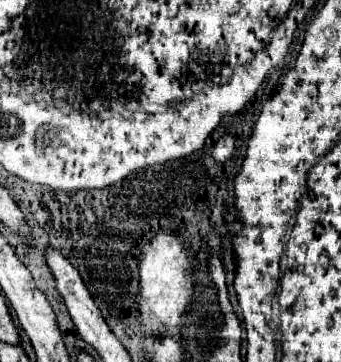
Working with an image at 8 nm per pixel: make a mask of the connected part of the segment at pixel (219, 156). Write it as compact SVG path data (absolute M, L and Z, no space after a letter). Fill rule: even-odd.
M226 133L224 137L220 137L218 139L218 143L214 145L214 149L212 149L212 157L218 161L218 163L224 163L226 159L230 159L232 157L232 153L234 153L234 135L232 133Z

